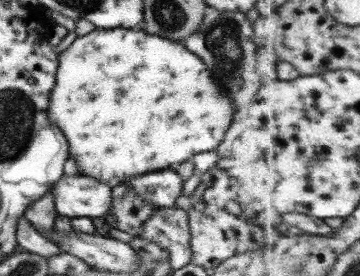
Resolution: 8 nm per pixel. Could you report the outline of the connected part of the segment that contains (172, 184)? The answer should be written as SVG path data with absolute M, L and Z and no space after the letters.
M157 169L133 178L130 182L126 182L126 185L132 187L144 200L157 204L159 208L177 208L176 199L182 195L184 182L185 180L172 169Z

